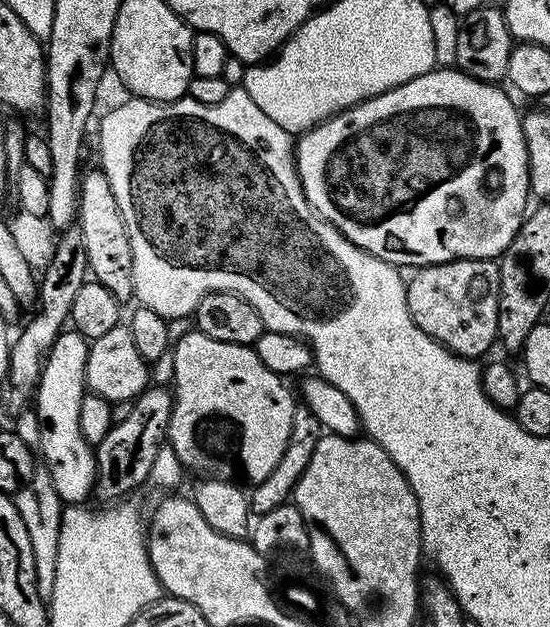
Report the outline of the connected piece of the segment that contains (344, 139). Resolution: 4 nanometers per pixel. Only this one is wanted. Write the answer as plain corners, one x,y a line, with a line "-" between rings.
435,69
408,81
383,95
365,99
355,107
349,107
339,115
333,115
318,126
310,128
296,143
296,166
298,179
306,194
306,200
314,214
331,223
336,230
352,245
380,257
380,261
391,263
399,269
417,269
451,263
454,259
493,259
497,260
508,249
512,237
522,227
522,220
527,214
526,199
531,198
530,174
528,173
528,149
522,132
522,115
514,108
514,103
502,92
501,86
473,79
464,71
457,69

